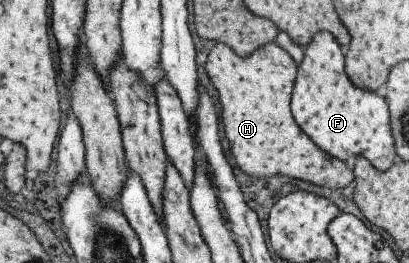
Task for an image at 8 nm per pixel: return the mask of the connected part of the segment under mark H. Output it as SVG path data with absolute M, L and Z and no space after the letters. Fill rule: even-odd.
M215 42L203 66L229 143L225 149L242 173L260 179L286 176L333 190L352 185L353 173L346 169L344 161L319 150L292 117L289 101L297 65L286 51L268 43L246 57L238 57L227 45Z

